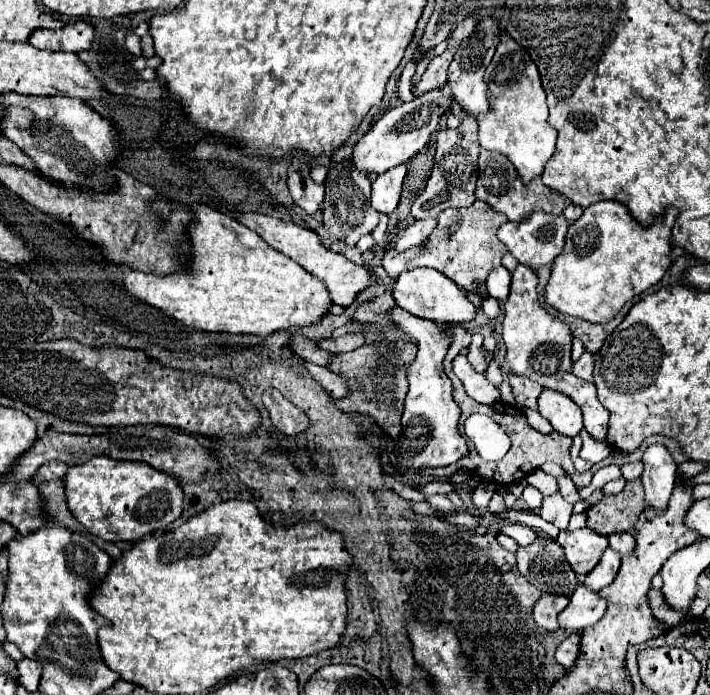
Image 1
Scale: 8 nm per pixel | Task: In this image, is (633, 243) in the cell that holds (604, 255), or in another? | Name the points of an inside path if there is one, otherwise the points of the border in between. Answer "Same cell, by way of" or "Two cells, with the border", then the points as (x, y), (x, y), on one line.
Same cell, by way of (617, 246)

